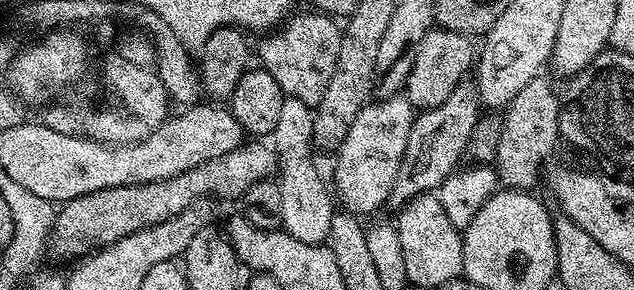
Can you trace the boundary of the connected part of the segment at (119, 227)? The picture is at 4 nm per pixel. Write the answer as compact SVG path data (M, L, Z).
M248 141L233 148L233 152L225 152L225 156L205 160L205 164L197 164L197 168L189 168L189 172L181 172L181 176L173 176L169 180L157 180L144 186L105 188L62 203L49 235L50 252L52 250L59 258L79 260L92 251L112 246L131 233L177 217L192 203L215 198L242 199L245 191L253 188L253 184L274 179L280 169L274 149L270 145L262 146L259 142L262 141Z

